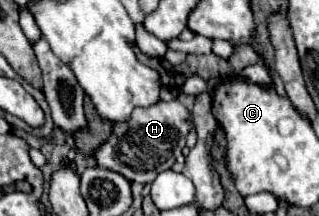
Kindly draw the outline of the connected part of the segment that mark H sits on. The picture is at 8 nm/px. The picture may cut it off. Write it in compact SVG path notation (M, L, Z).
M178 99L158 101L158 105L134 109L130 121L114 125L110 139L96 149L94 157L100 167L116 171L124 175L128 181L138 181L142 185L152 183L162 171L174 165L176 157L186 147L186 135L190 133L190 129L190 113Z

